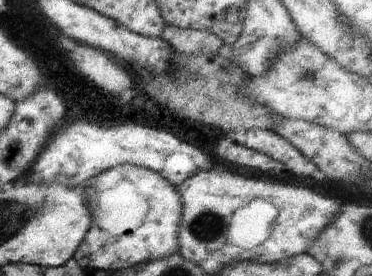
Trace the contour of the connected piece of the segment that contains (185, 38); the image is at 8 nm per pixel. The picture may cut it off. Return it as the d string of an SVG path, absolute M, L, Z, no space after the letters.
M165 26L162 38L175 52L185 55L209 55L216 54L221 46L220 39L212 33L183 29L175 26Z

